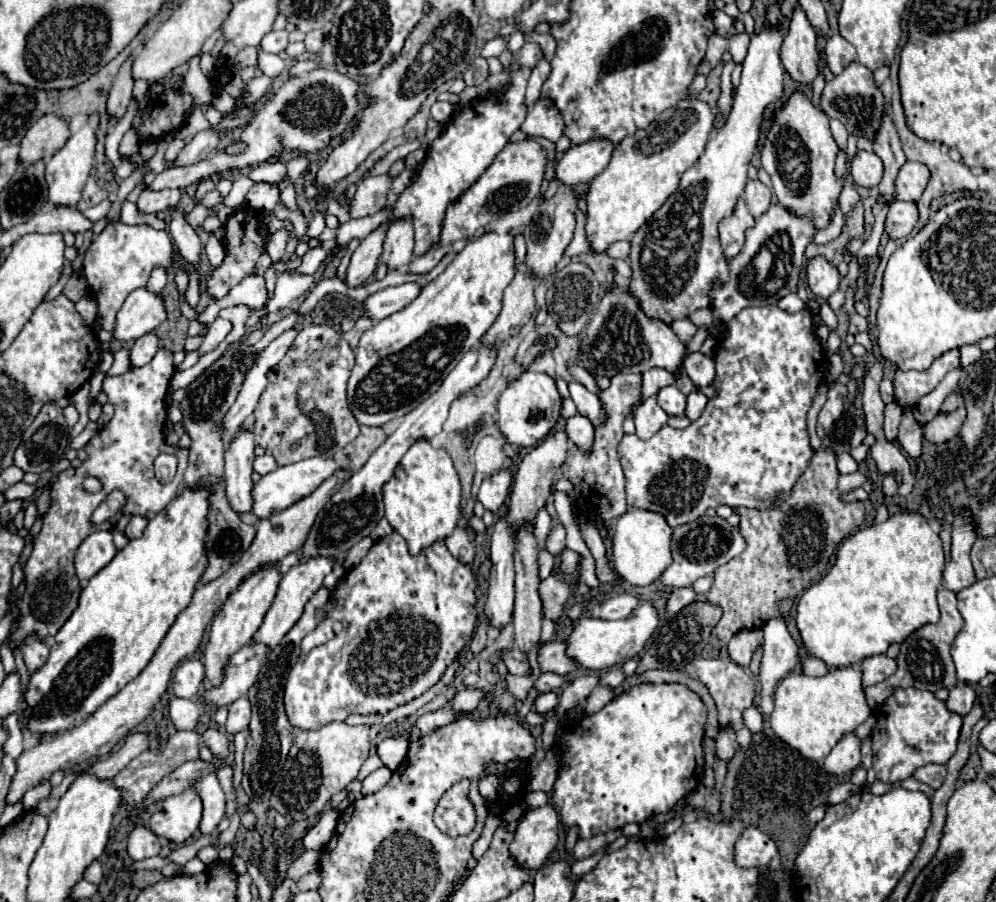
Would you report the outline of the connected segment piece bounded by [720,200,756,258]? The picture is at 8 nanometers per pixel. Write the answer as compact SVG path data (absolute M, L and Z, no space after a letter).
M740 200L736 214L732 214L732 218L726 218L724 222L720 222L720 242L722 242L726 258L736 258L740 254L744 240L746 240L746 230L750 230L754 224L756 222L750 216L750 212L746 210L746 204Z

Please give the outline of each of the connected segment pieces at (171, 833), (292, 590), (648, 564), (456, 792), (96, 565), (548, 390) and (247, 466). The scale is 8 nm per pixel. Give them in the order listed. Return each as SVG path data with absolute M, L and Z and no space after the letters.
M188 788L176 796L168 796L156 804L156 812L150 818L150 830L158 838L164 838L174 844L184 844L186 840L190 840L194 836L194 832L200 826L200 820L202 820L202 800L194 788Z
M316 556L316 558L310 558L310 560L306 560L306 562L300 562L300 564L292 566L292 568L288 570L288 574L280 580L276 598L274 598L270 610L266 612L260 630L254 634L254 640L264 642L264 644L268 644L270 648L274 648L274 646L284 638L284 634L288 634L288 630L300 620L306 602L322 588L322 580L324 580L326 574L330 574L330 572L334 570L336 560L338 560L336 556Z
M630 508L626 510L618 522L616 532L612 534L612 548L610 558L614 570L632 586L648 586L656 582L662 572L672 564L672 528L666 518L658 512Z
M466 778L456 782L443 794L436 806L434 822L448 836L468 834L476 824L474 808L468 800L469 786L470 780Z
M110 530L92 532L78 548L76 554L76 576L80 582L88 582L94 574L98 574L110 560L116 556L116 546Z
M526 370L516 380L512 380L498 398L498 424L502 434L510 444L532 448L554 428L562 412L562 396L556 382L548 374Z
M240 430L230 442L224 454L224 478L226 478L226 498L236 514L252 512L252 464L254 464L254 434L250 430Z

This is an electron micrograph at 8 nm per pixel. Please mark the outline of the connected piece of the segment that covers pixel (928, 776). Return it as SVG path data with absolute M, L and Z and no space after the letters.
M928 764L928 766L922 766L920 770L916 770L914 778L936 790L936 788L942 786L946 774L948 774L946 766L942 766L942 764Z

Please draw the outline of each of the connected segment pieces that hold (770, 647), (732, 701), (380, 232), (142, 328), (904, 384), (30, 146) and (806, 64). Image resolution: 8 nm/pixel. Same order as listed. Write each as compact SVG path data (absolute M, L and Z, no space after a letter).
M770 620L764 628L764 656L760 666L760 712L770 716L774 710L774 688L784 674L800 664L800 648L782 620Z
M696 658L688 664L688 674L708 688L708 692L718 708L720 726L732 728L734 732L738 732L744 726L742 712L746 708L754 706L754 698L756 698L756 678L752 676L752 672L748 668L732 662L730 658L726 658L726 660L722 660L722 658Z
M392 218L382 222L372 234L368 234L360 242L356 252L352 254L352 260L350 260L350 266L348 266L348 274L346 274L346 284L350 288L362 286L374 274L376 260L382 254L382 244L384 244L384 238L386 238L386 232L388 232L390 224L392 224Z
M146 288L128 294L124 306L116 316L114 336L122 342L132 342L152 330L156 330L168 318L164 296Z
M950 350L936 358L928 370L900 370L896 368L896 394L894 400L902 406L902 410L912 410L918 400L930 394L940 380L954 368L960 366L960 350Z
M46 114L42 116L24 136L22 150L20 150L20 164L30 166L32 162L44 158L52 158L56 150L64 146L64 142L70 138L70 126L68 120L58 114Z
M802 8L794 10L790 32L784 38L780 50L782 64L794 82L810 86L818 76L818 50L816 50L816 32L810 26Z

